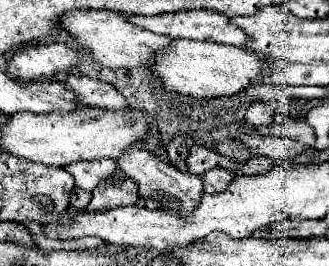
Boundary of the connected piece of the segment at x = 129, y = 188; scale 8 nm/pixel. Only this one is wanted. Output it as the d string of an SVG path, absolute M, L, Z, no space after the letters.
M116 171L112 173L112 177L108 177L108 181L104 181L104 185L98 185L96 191L92 191L92 201L88 203L86 209L96 213L116 209L122 205L132 205L136 201L138 201L136 183L130 177L126 177L126 173Z

